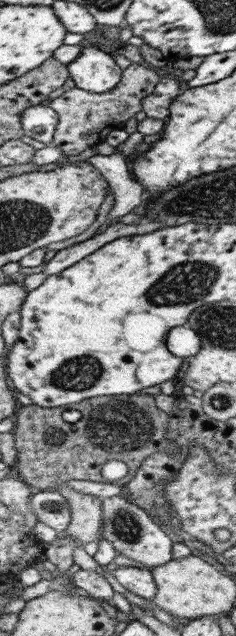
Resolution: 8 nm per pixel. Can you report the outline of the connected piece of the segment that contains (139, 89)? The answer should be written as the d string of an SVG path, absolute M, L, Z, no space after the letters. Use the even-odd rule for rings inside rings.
M131 63L121 70L120 81L108 92L95 94L75 87L66 90L48 104L57 115L57 124L49 145L58 148L66 158L102 142L115 127L120 127L122 122L141 110L141 99L151 94L158 82L159 78L153 70Z

